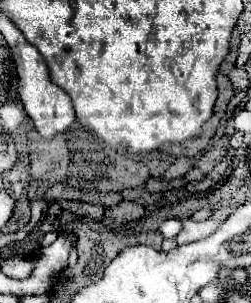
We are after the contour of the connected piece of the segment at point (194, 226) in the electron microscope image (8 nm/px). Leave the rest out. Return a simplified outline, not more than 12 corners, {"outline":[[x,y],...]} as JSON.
{"outline":[[219,209],[205,221],[185,219],[177,243],[213,235],[231,209]]}

